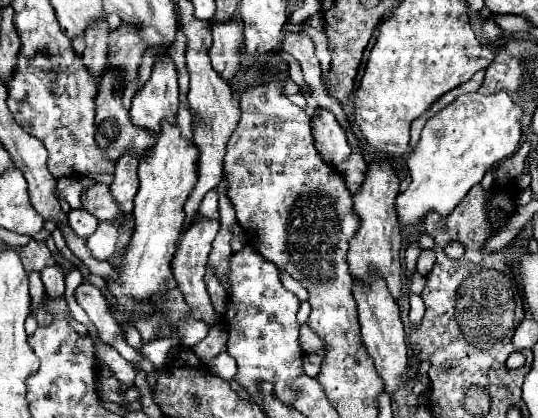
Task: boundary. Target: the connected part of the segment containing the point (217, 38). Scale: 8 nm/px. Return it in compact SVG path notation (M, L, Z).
M232 16L226 22L212 22L212 46L208 56L212 60L214 70L224 78L230 80L240 68L240 46L244 42L242 36L242 20Z

